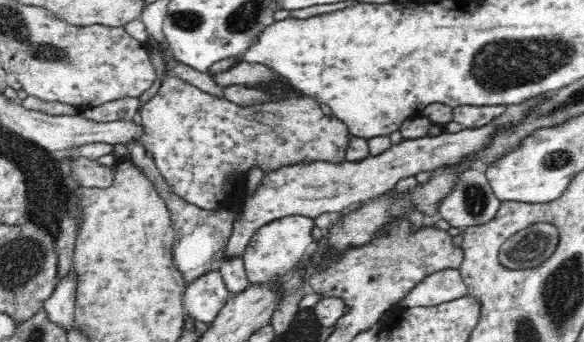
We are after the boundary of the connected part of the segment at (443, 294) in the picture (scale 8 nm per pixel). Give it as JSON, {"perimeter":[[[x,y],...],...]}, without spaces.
{"perimeter":[[[445,269],[426,276],[397,303],[406,308],[435,306],[468,295],[458,269]]]}

